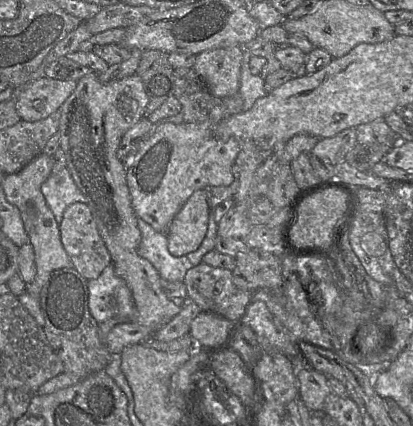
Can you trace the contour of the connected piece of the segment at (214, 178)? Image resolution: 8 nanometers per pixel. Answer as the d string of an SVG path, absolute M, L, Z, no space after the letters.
M165 123L132 159L126 159L132 207L136 215L157 232L166 233L175 215L196 190L232 183L232 165L241 150L240 145L234 137L227 140L215 137L214 126L210 123Z

